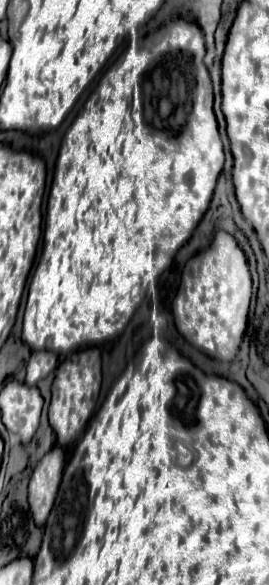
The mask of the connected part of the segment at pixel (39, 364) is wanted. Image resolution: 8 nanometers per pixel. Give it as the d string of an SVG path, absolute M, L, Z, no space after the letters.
M33 351L29 361L27 361L27 375L25 375L25 383L27 385L35 385L39 379L47 377L59 363L59 357L55 353L49 351Z

